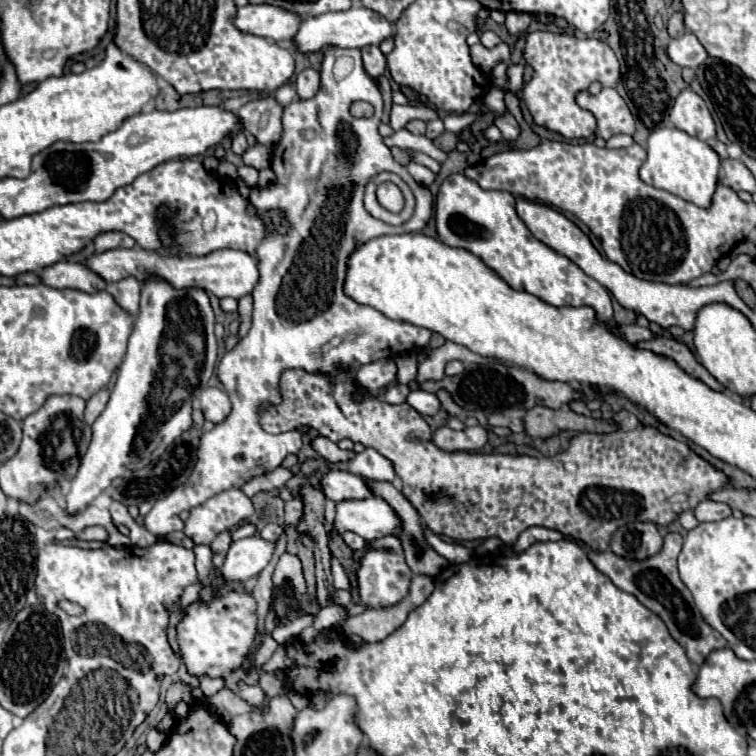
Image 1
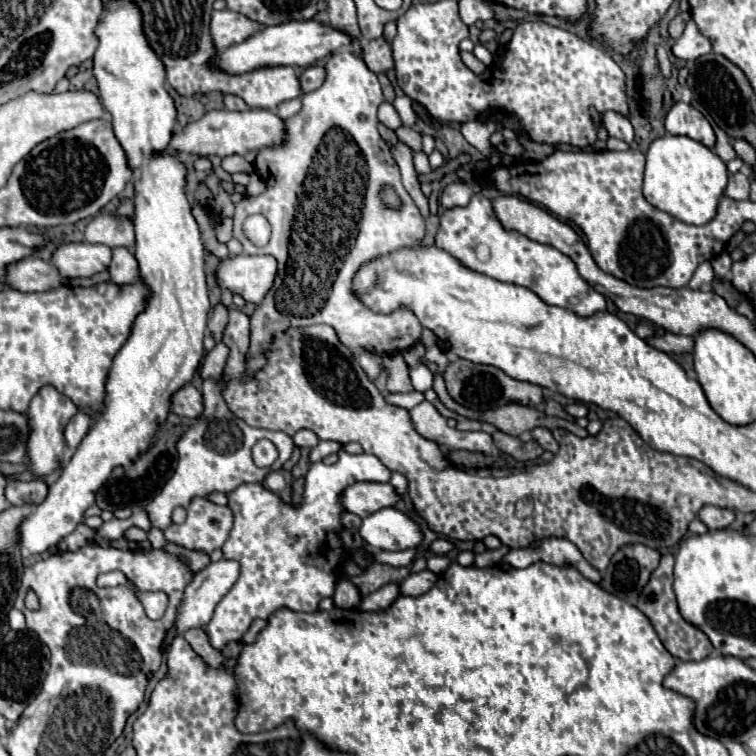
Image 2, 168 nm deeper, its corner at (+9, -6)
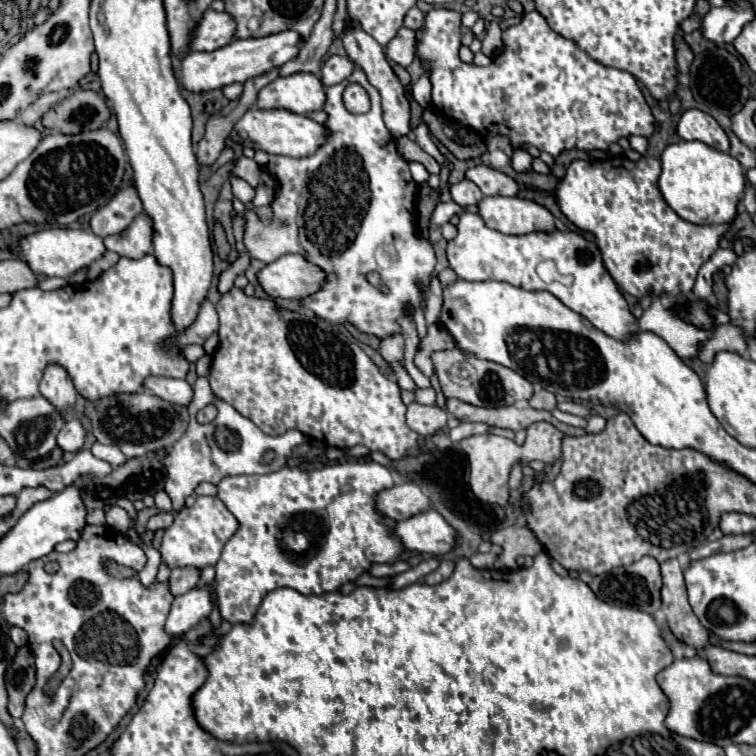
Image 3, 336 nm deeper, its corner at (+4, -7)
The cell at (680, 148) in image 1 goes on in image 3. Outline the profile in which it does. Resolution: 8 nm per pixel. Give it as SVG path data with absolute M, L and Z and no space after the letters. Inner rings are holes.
M677 142L665 148L665 152L661 154L661 178L659 178L659 188L663 192L663 198L667 200L667 204L687 222L693 224L727 224L735 218L737 214L737 204L739 204L739 196L745 190L745 174L741 164L725 154L725 152L717 152L713 148L709 148L703 142Z

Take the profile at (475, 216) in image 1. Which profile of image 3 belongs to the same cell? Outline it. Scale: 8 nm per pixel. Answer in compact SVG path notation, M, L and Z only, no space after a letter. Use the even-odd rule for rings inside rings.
M463 212L457 224L457 236L447 246L447 258L449 258L449 266L457 272L457 276L469 282L501 280L529 292L547 290L553 296L557 296L567 308L585 316L597 330L621 342L625 342L629 336L639 332L639 320L631 314L629 304L623 298L623 292L619 290L611 274L605 270L599 246L587 240L579 232L555 228L553 232L531 232L521 236L507 236L487 228L477 214ZM543 260L553 260L561 276L571 276L571 284L569 286L561 282L545 284L535 270L537 264Z

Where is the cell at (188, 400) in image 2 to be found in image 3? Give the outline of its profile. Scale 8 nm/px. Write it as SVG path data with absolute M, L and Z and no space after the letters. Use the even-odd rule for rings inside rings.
M149 376L143 382L143 388L153 392L155 396L173 402L173 404L183 404L187 406L193 398L193 390L185 380L177 380L177 378L157 378L157 376Z

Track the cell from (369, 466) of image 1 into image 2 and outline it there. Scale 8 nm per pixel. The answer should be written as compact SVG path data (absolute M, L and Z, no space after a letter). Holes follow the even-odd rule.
M340 451L340 459L334 465L314 463L306 473L306 485L304 485L304 503L300 509L294 509L292 505L284 505L272 491L264 489L260 483L244 483L232 493L228 493L230 509L234 513L234 527L230 531L230 537L226 539L222 551L224 559L236 559L240 561L240 579L236 585L224 595L224 599L218 603L212 621L204 627L204 633L214 649L222 649L230 641L240 641L250 623L258 617L268 619L278 609L292 609L300 613L314 613L318 609L318 601L324 597L334 595L336 577L340 565L344 563L346 549L338 539L340 523L338 515L344 511L340 505L340 493L344 487L356 483L356 481L376 481L376 483L388 483L390 481L390 469L382 465L382 461L374 455L350 455L346 451Z

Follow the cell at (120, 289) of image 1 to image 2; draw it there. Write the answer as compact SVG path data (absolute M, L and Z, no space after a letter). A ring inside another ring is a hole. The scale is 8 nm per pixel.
M122 247L112 249L112 253L114 255L112 255L112 263L108 267L108 271L110 271L108 283L132 285L138 277L138 263L136 263L134 255L128 249L122 249Z

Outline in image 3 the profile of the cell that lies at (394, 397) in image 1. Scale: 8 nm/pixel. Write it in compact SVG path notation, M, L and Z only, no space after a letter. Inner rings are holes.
M417 388L413 394L419 404L435 404L435 390L433 388Z

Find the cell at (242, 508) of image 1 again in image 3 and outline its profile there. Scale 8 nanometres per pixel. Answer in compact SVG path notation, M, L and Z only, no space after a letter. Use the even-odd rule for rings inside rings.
M197 496L195 504L191 508L183 508L177 516L173 526L165 530L163 542L161 542L161 560L173 570L173 568L205 568L215 566L225 542L237 532L237 518L227 510L227 506L217 496Z

